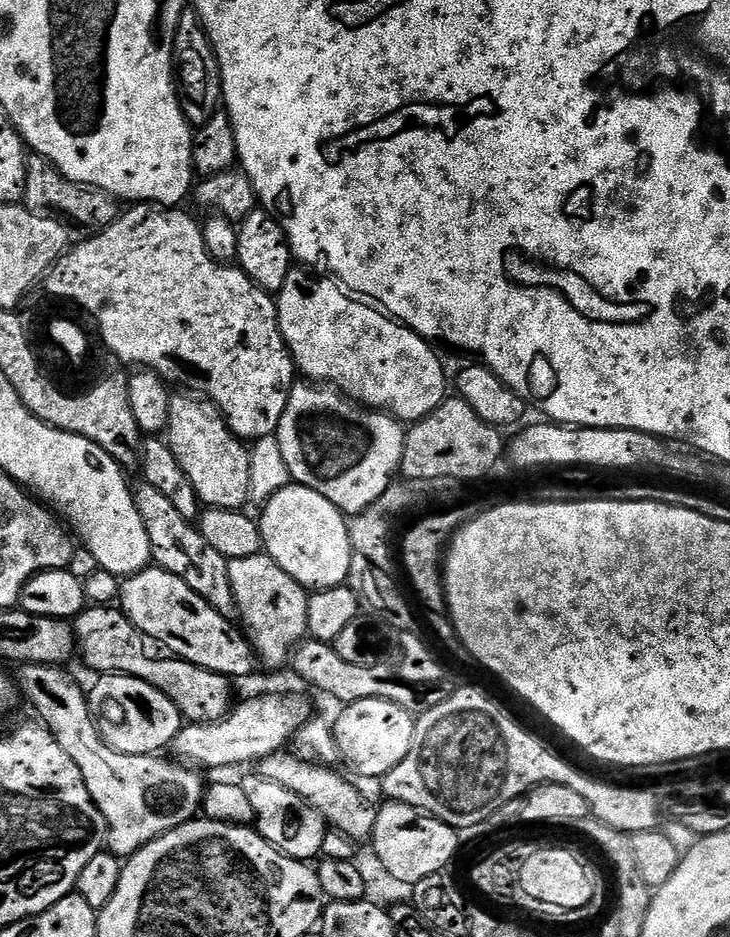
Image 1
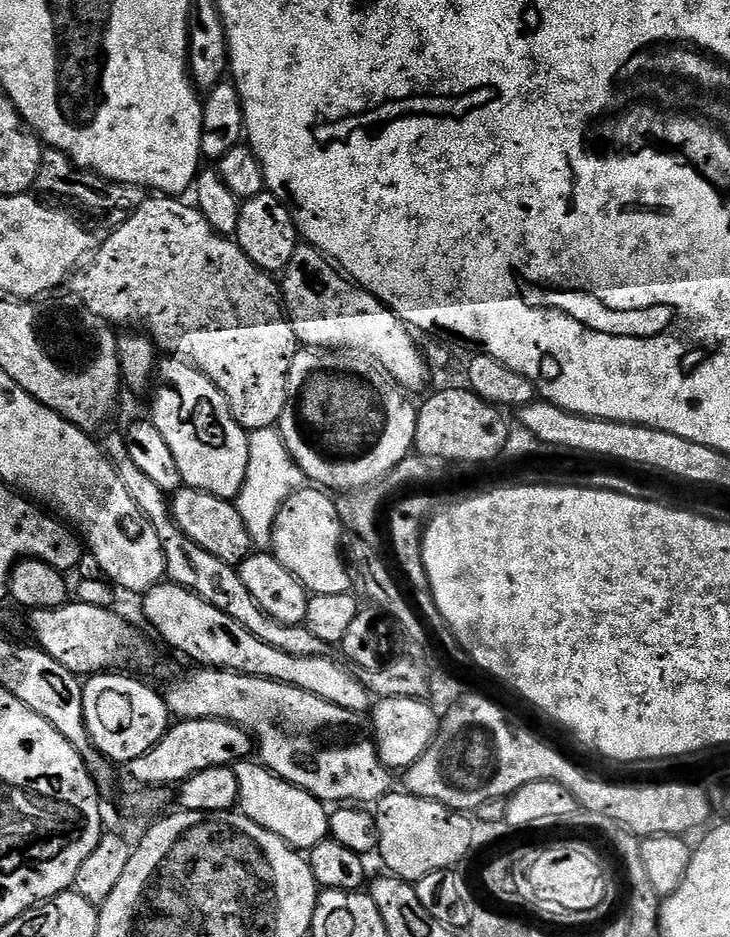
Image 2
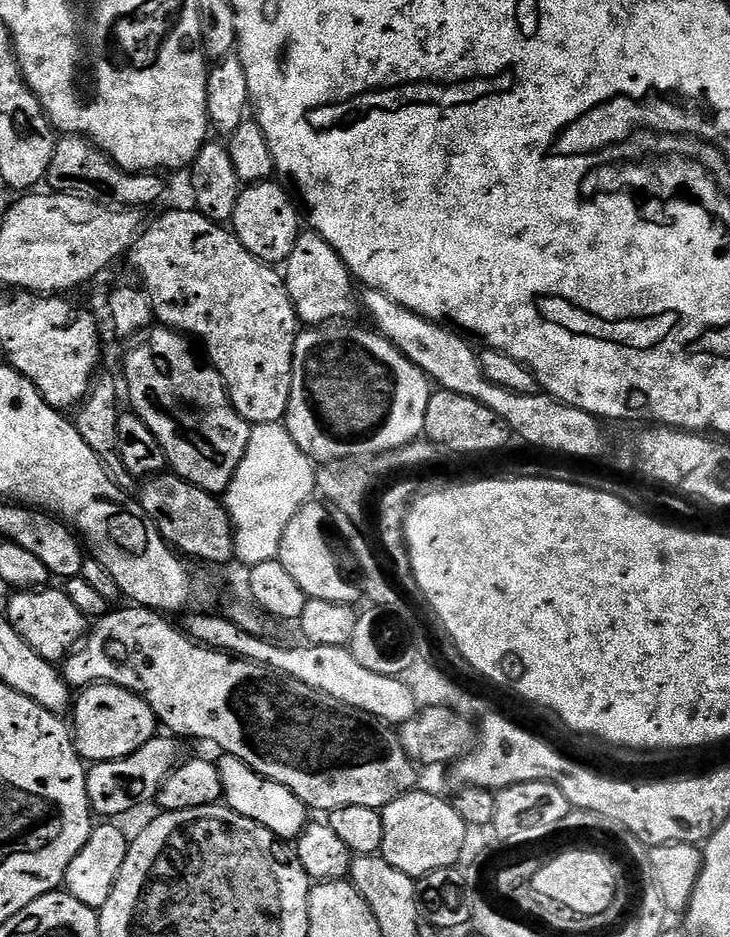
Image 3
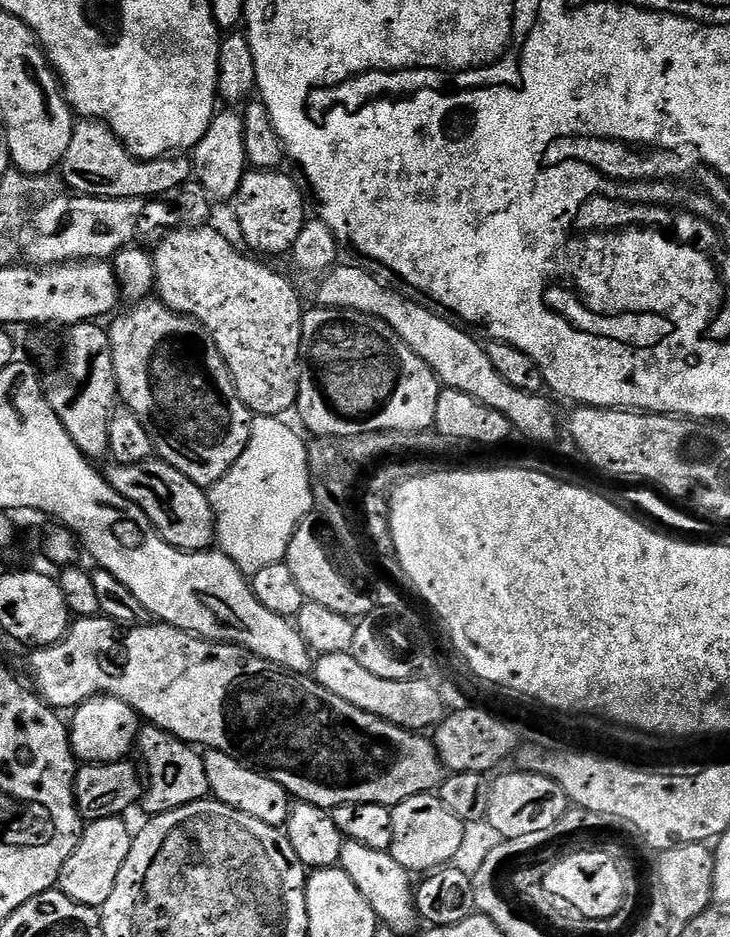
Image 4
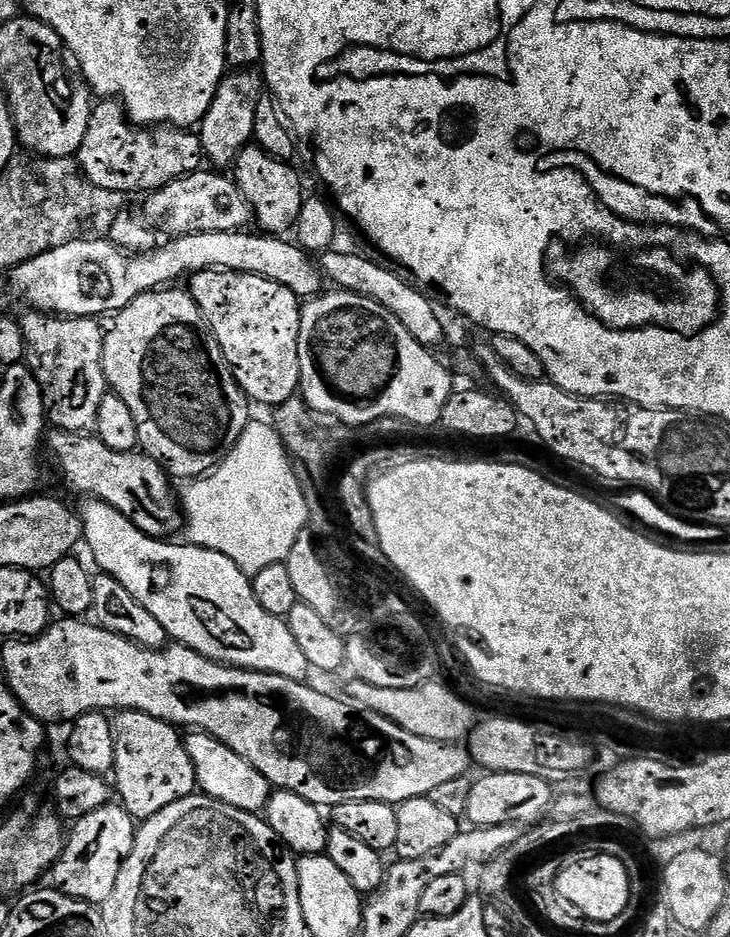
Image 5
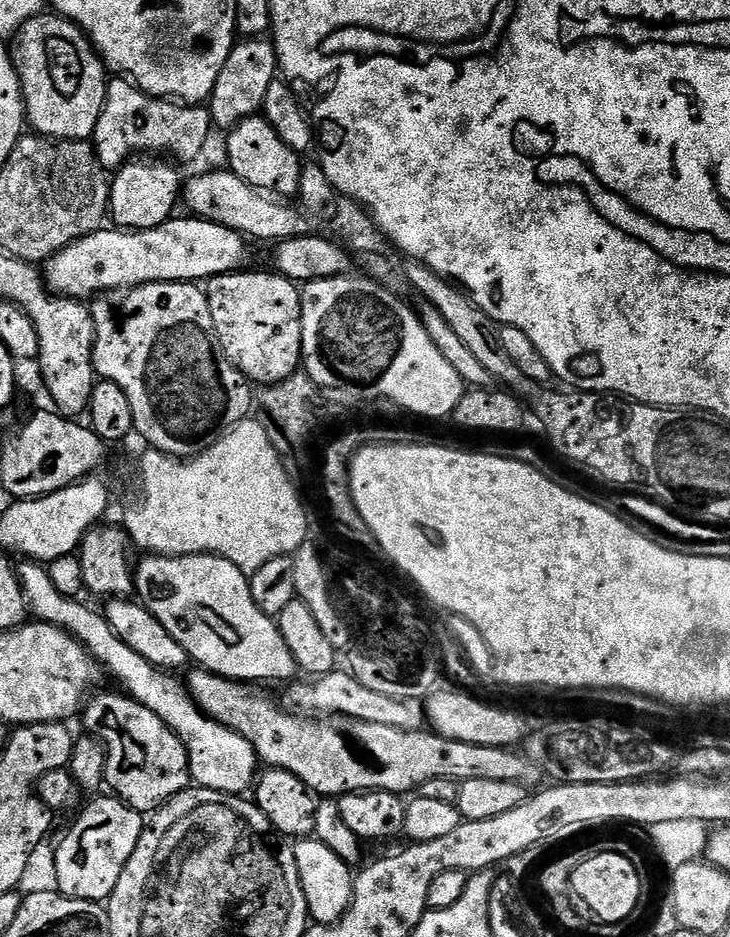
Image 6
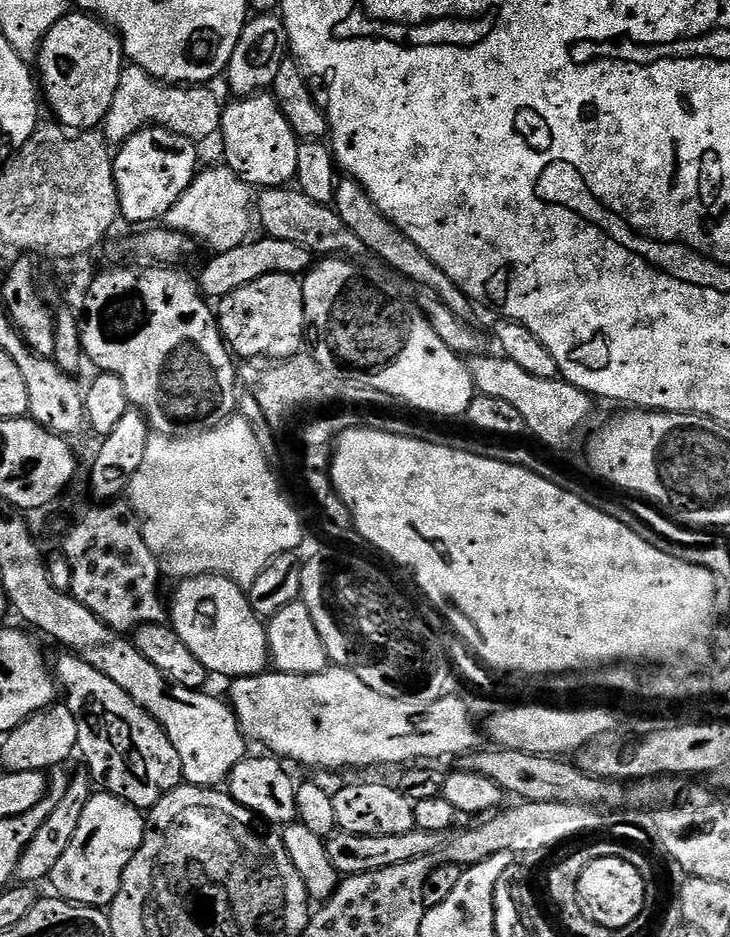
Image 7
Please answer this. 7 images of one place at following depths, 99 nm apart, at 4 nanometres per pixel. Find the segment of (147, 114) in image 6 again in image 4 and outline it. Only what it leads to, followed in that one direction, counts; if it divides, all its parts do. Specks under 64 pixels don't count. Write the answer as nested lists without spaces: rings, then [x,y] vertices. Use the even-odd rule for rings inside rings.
[[[87,118],[77,119],[73,123],[70,146],[66,146],[66,154],[60,163],[58,176],[61,176],[73,188],[73,193],[82,196],[97,196],[107,200],[138,198],[145,202],[167,197],[168,193],[175,192],[176,189],[193,179],[192,161],[187,155],[169,154],[159,156],[157,160],[137,160],[135,156],[128,153],[128,147],[108,129],[106,124],[102,123],[101,120]]]

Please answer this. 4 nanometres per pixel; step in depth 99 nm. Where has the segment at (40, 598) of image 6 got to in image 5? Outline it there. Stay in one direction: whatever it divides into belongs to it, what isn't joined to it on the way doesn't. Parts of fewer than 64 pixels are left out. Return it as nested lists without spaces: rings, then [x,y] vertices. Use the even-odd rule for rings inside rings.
[[[189,731],[186,736],[190,762],[196,771],[199,791],[205,796],[226,802],[226,806],[238,806],[238,810],[263,813],[268,806],[268,799],[273,794],[273,787],[261,772],[254,770],[246,758],[234,754],[230,746],[218,742],[218,738],[205,732]]]

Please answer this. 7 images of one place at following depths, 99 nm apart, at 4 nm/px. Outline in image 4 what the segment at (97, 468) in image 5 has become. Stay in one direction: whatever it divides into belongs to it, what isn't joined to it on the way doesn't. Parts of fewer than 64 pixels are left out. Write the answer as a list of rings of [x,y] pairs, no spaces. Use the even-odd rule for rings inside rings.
[[[159,458],[137,464],[113,463],[111,467],[112,469],[106,472],[110,486],[114,490],[118,490],[118,494],[122,494],[122,498],[134,502],[134,506],[138,506],[138,510],[142,510],[142,514],[146,514],[146,518],[152,523],[157,534],[167,544],[174,546],[180,552],[207,552],[213,547],[216,538],[216,516],[212,513],[212,503],[208,500],[208,492],[194,482],[190,482],[190,478],[186,478],[186,474],[174,470],[174,466],[164,463]]]

